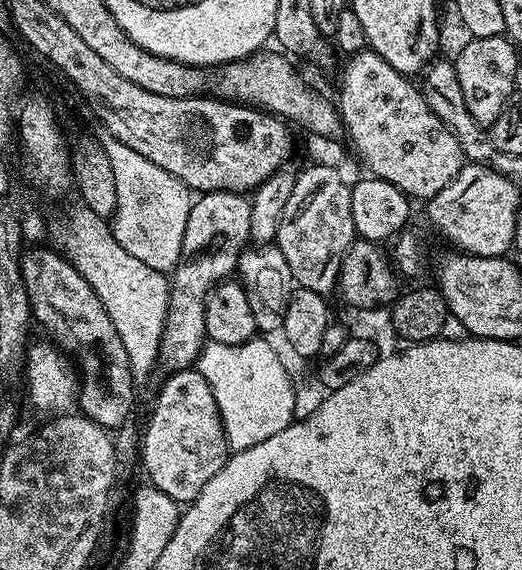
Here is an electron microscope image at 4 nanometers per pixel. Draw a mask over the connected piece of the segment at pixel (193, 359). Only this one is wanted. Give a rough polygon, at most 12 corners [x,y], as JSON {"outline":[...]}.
{"outline":[[193,200],[158,350],[167,372],[197,364],[206,296],[235,274],[252,205]]}

